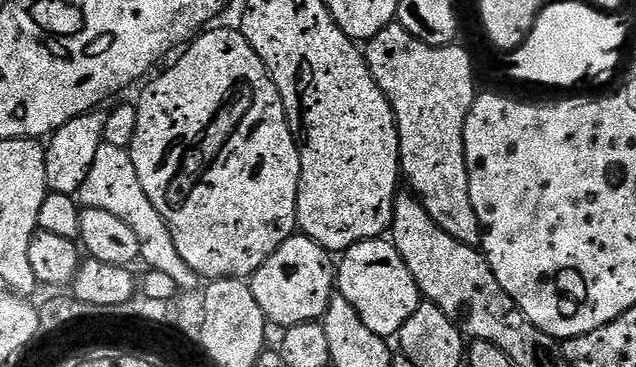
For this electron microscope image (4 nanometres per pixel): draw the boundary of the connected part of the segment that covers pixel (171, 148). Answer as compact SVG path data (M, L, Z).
M213 27L208 31L202 32L180 54L182 57L166 73L159 74L142 91L135 103L137 106L136 114L138 116L135 136L128 147L129 154L131 155L131 163L135 163L135 171L139 175L139 183L143 183L143 191L147 191L147 197L151 200L152 206L159 211L159 215L168 223L168 229L171 231L172 239L175 242L175 249L179 253L180 258L192 270L196 271L198 278L205 281L225 279L227 277L252 278L253 273L275 253L278 247L286 239L294 236L297 229L296 205L301 173L299 146L289 127L283 99L280 97L280 93L276 89L276 85L263 63L263 59L255 53L251 44L236 28L217 28Z

